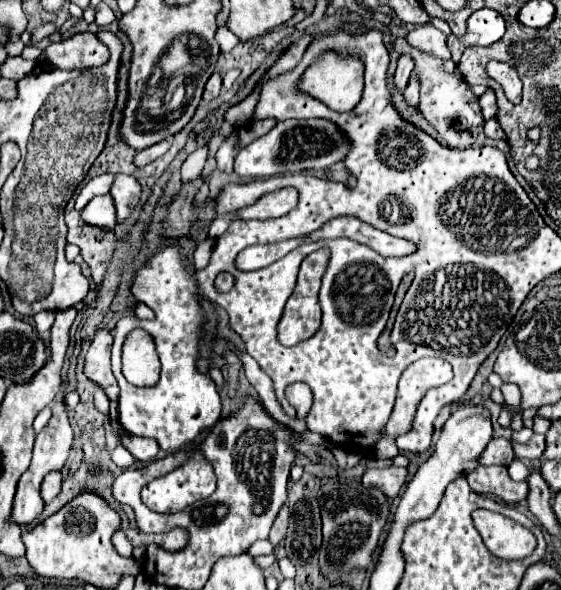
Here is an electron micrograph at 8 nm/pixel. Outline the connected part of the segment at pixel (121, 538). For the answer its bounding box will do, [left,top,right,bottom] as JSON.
[112,530,133,557]

